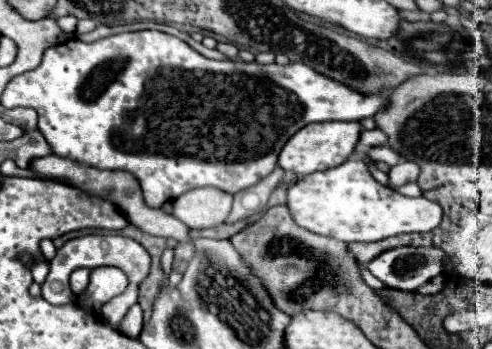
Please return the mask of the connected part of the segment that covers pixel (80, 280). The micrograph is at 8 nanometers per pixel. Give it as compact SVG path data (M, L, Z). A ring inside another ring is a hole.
M78 268L70 274L70 288L74 294L80 294L88 286L88 274L90 274L88 268Z

